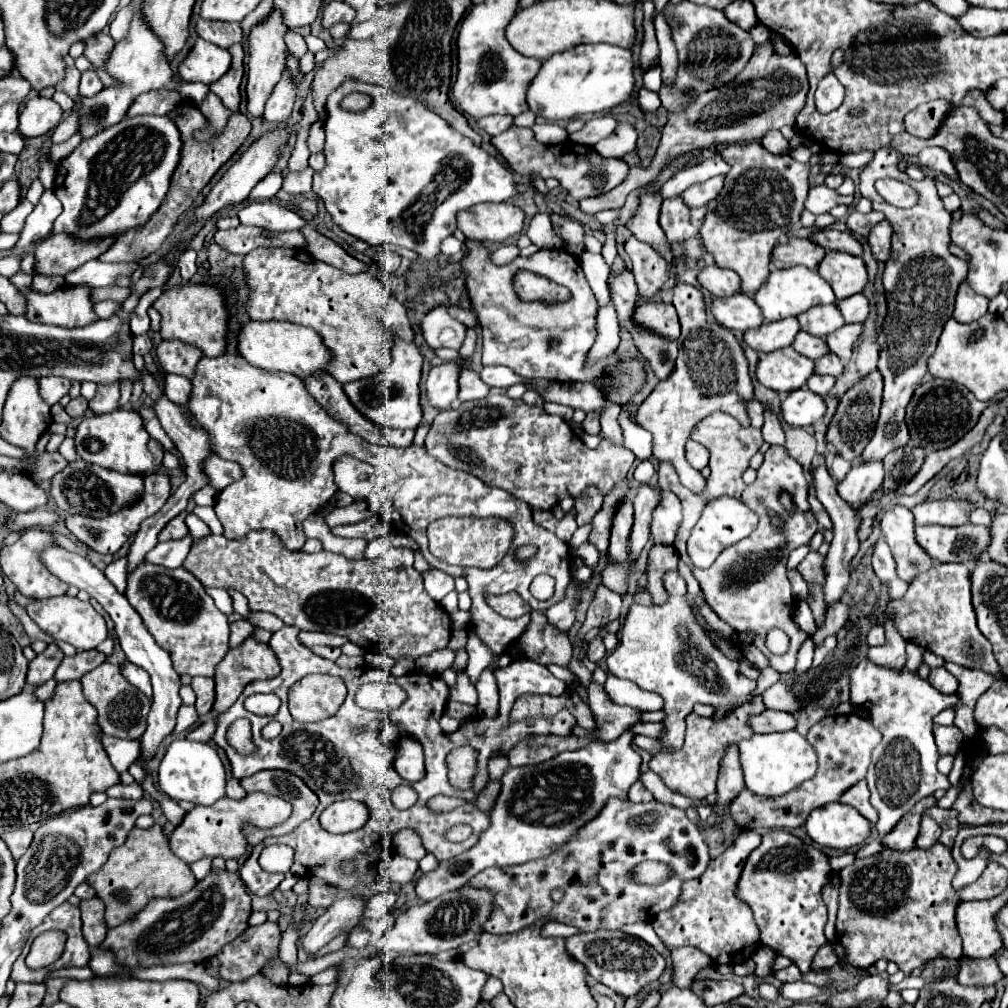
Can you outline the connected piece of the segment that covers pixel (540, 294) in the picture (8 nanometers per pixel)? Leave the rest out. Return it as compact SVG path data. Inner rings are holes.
M521 272L515 278L515 290L523 300L545 300L545 302L557 302L569 298L569 292L537 274L531 272Z

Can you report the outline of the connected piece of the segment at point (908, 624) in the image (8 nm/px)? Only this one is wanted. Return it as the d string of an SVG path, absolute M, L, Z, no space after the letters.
M935 562L935 566L915 578L905 592L905 598L891 600L887 612L895 612L895 624L901 636L907 642L913 642L937 656L945 662L955 662L971 670L983 670L993 674L995 680L1005 680L1001 674L989 640L977 628L975 612L971 606L971 590L969 590L969 572L973 570L971 564L943 564Z

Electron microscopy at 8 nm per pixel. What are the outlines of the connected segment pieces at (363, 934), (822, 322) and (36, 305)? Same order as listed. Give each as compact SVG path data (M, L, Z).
M355 928L355 930L349 934L349 944L347 944L347 946L359 950L359 948L363 948L363 946L369 942L369 936L371 936L371 934L369 934L365 928Z
M827 304L827 306L813 306L805 312L801 312L797 316L801 330L813 334L813 336L827 336L833 330L841 328L845 324L845 320L841 318L839 310L835 308L835 304Z
M17 272L11 278L13 286L17 286L17 290L25 296L27 300L27 308L25 308L25 318L31 322L41 322L41 324L53 324L53 326L63 326L63 328L77 328L77 326L85 326L93 320L97 320L97 316L93 314L93 304L89 300L89 288L87 286L61 286L55 292L43 294L43 292L35 292L31 290L31 276L27 276L25 272Z

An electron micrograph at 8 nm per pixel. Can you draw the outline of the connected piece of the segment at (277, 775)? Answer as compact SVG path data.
M261 770L261 772L257 772L257 774L251 774L251 776L247 776L247 778L241 778L241 786L245 788L247 794L257 792L257 790L259 790L259 792L269 792L269 794L281 796L281 798L285 798L287 802L293 804L293 814L282 824L275 826L275 828L261 830L261 828L257 828L257 826L243 826L243 834L247 836L247 844L249 844L249 846L259 844L259 842L261 842L263 838L267 838L267 836L278 837L287 834L289 830L299 826L303 820L311 818L311 814L315 812L315 808L317 808L317 804L319 804L319 798L315 796L315 792L311 792L311 790L307 788L307 784L305 784L299 776L295 776L295 774L291 774L291 772L283 772L283 770Z

